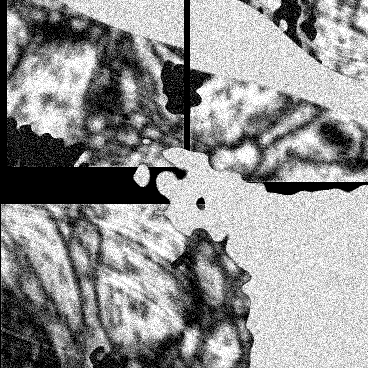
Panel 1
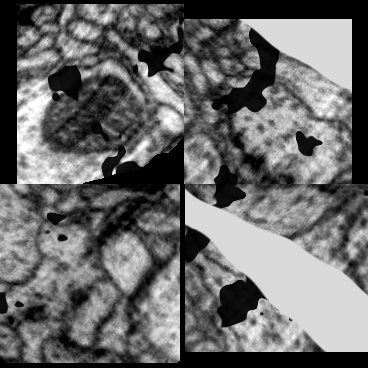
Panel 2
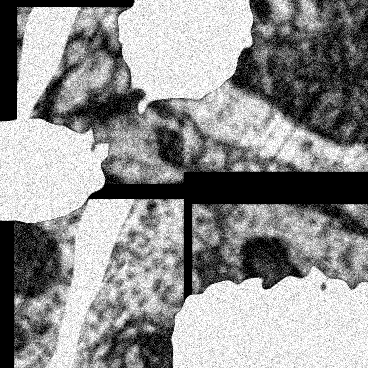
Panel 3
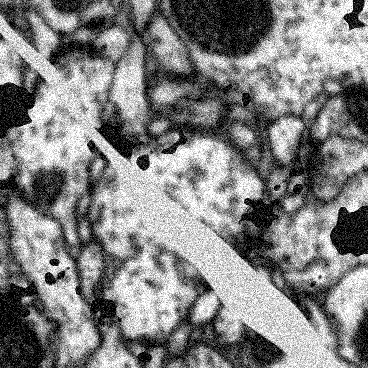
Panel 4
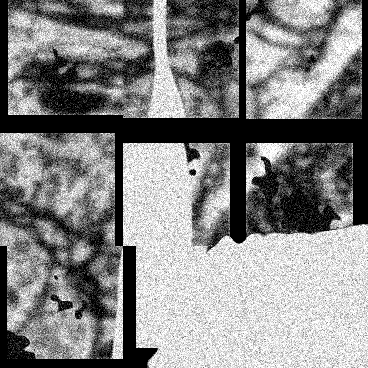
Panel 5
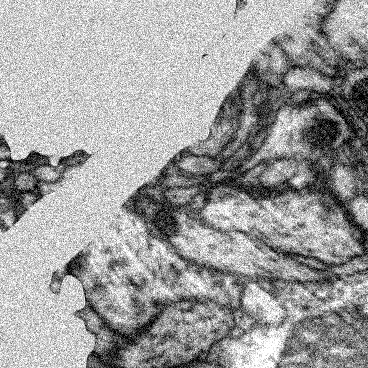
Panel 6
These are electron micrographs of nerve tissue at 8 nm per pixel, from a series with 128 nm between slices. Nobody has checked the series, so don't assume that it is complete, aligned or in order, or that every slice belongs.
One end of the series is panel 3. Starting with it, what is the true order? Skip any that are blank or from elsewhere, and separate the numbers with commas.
3, 5, 4, 1, 2, 6

